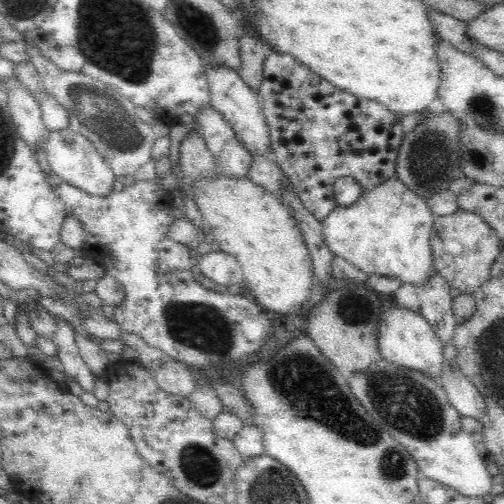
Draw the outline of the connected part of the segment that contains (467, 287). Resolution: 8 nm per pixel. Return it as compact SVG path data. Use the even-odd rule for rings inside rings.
M459 208L454 214L433 217L430 242L434 269L451 287L458 288L462 293L473 294L488 280L492 264L503 248L502 240L498 239L497 232L489 227L487 221L475 212Z

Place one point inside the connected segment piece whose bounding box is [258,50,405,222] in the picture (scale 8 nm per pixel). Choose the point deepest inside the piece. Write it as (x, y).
(318, 132)

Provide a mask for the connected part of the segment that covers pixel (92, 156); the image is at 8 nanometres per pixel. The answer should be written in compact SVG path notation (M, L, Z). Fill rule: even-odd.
M69 128L49 131L44 146L51 172L60 176L68 184L79 188L92 196L108 196L114 192L113 183L118 179L111 164L94 148L94 145L82 134Z

